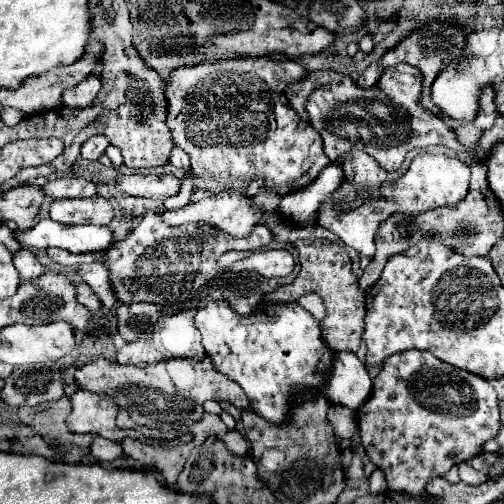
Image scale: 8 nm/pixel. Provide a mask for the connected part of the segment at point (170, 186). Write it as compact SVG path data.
M133 174L133 176L117 176L119 188L125 194L131 196L145 196L145 198L155 198L155 200L165 200L171 196L179 194L181 180L171 174L163 176L153 176L153 174Z

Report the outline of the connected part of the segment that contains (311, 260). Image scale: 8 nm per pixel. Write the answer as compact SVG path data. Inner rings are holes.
M309 238L309 240L297 240L293 242L299 250L301 270L293 284L283 286L265 298L269 302L293 302L305 292L317 292L327 306L327 316L321 320L323 338L335 352L349 350L357 352L359 342L363 338L363 318L365 318L365 302L363 302L363 290L357 284L357 276L351 272L351 258L347 254L347 248L339 242L321 240L321 238Z

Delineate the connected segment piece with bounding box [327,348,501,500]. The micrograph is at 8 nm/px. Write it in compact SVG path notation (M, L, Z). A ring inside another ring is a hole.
M405 350L395 352L393 356L385 358L381 372L373 380L373 394L371 398L355 412L343 406L329 408L329 422L335 426L335 434L339 438L351 438L359 424L361 442L367 450L371 462L385 474L387 490L405 492L407 496L425 500L425 484L429 478L445 476L451 466L459 462L469 462L471 458L483 452L483 446L497 436L501 422L499 422L499 408L497 408L497 394L493 386L477 374L469 374L461 368L453 368L443 360L435 358L429 352L421 350Z

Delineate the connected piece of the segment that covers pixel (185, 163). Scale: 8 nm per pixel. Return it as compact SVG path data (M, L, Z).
M175 146L173 152L171 152L171 156L169 156L169 162L173 166L177 166L177 168L189 168L189 154L185 150L181 150L181 148Z

